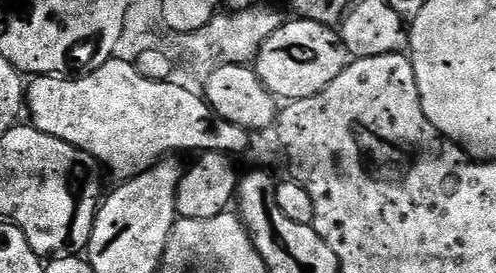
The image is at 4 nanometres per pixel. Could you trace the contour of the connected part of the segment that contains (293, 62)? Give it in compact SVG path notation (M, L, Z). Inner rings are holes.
M292 18L265 40L255 58L254 67L260 81L270 89L273 96L284 102L291 102L310 98L326 90L326 86L330 86L330 82L334 82L338 74L342 74L348 63L348 47L344 45L344 40L336 28Z

